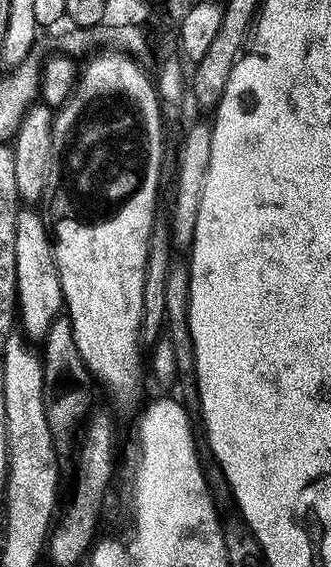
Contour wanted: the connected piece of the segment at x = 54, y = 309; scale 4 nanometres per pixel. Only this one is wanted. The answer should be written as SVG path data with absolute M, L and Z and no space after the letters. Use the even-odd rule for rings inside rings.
M19 209L16 216L16 276L18 277L17 317L20 330L27 339L41 340L63 313L62 285L54 259L52 235L37 209ZM22 326L22 327L21 327ZM35 338L35 339L34 339Z

